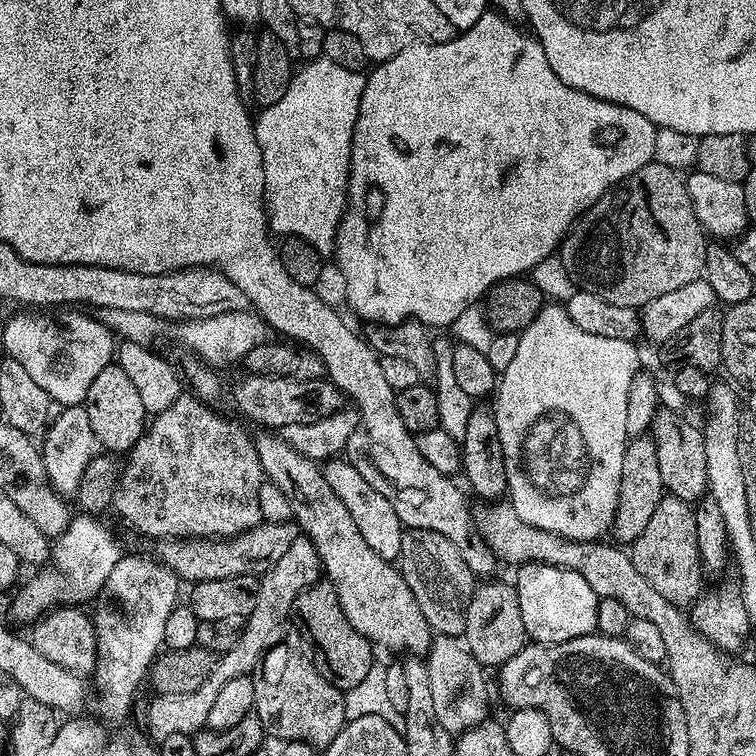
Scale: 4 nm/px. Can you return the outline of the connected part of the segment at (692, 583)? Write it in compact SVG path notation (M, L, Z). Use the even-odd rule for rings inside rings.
M665 495L646 530L631 541L630 555L638 574L642 574L642 578L646 578L666 602L692 606L700 599L706 573L700 564L698 534L694 534L694 508L689 501Z

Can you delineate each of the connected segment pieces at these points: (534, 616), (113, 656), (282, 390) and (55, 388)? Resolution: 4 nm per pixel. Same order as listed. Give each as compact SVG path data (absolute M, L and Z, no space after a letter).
M521 564L515 572L518 607L522 609L522 626L529 641L561 644L570 642L570 638L591 636L597 631L598 597L582 574L549 564Z
M121 555L106 585L107 595L116 599L120 612L116 608L104 608L94 616L96 668L91 672L90 680L100 691L100 712L108 720L120 720L131 710L136 687L149 679L152 663L165 647L166 618L170 618L181 599L180 577L159 560L148 556Z
M244 374L232 388L236 408L248 420L264 430L282 430L291 424L318 422L345 407L346 397L327 378L319 380L292 380L288 376Z
M20 310L17 316L12 316L4 324L4 348L9 357L18 361L23 368L46 390L46 394L53 402L60 406L83 405L94 378L106 370L108 364L114 360L114 337L106 325L100 323L95 315L83 316L80 310L57 311L53 320L48 320L47 311L44 310Z

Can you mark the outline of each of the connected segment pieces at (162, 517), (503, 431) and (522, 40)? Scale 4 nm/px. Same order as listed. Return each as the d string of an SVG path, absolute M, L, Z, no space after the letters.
M181 394L178 402L155 413L123 461L112 508L132 528L155 538L231 538L262 522L258 490L266 477L253 437L212 409L211 403Z
M548 302L532 322L520 332L518 350L514 353L514 362L499 373L498 387L494 393L494 411L498 422L498 442L502 442L502 454L506 462L506 482L508 483L507 499L513 510L522 518L522 522L530 522L530 526L538 526L538 530L546 530L550 534L558 534L567 540L599 541L612 532L612 523L616 517L618 494L622 482L622 454L626 454L629 442L626 430L626 394L630 394L630 378L634 372L641 371L640 352L630 340L602 338L598 334L590 334L582 330L571 320L567 307L560 302Z
M486 10L482 14L482 18L478 18L478 22L474 22L474 26L453 35L452 39L447 40L445 44L430 44L427 42L411 44L406 46L406 50L398 50L398 54L394 54L388 60L379 61L367 73L364 89L362 90L362 102L360 103L358 118L352 135L352 157L350 158L350 174L348 175L348 207L344 209L344 217L340 220L340 225L336 231L336 243L334 245L334 257L336 256L336 264L340 267L340 276L344 279L344 292L348 295L348 304L362 319L368 320L367 322L389 325L401 324L404 320L418 320L425 326L433 326L432 324L451 326L466 309L473 307L477 302L483 301L495 284L499 284L502 280L523 277L525 274L531 273L532 269L538 266L538 262L542 262L542 258L553 255L559 249L573 224L579 220L587 208L594 206L594 202L598 202L598 198L602 198L615 184L620 184L627 176L634 174L634 170L642 170L642 166L653 163L654 138L656 137L657 127L650 122L650 118L642 118L642 114L638 114L638 110L630 110L626 106L611 104L605 100L594 98L582 90L574 90L574 86L566 86L566 82L562 82L562 78L558 78L558 74L554 74L554 70L550 70L550 62L546 62L546 54L542 50L539 40L525 29L524 33L520 27L521 25L517 21L506 19L502 13L495 10Z

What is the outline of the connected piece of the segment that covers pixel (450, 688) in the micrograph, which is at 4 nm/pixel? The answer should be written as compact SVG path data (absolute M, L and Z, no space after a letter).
M433 635L426 657L430 670L430 687L434 697L434 711L438 722L446 726L453 738L469 732L474 726L485 723L488 716L488 684L484 681L485 669L469 654L457 637Z

